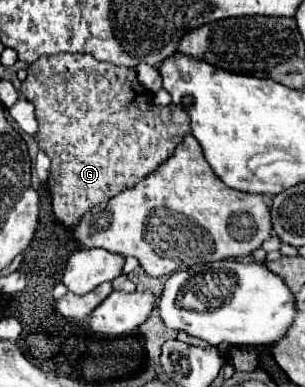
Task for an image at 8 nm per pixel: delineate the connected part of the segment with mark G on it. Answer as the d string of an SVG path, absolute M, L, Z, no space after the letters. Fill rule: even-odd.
M47 55L39 57L27 67L27 79L21 83L21 93L35 107L39 131L37 145L51 159L49 171L49 193L53 199L55 217L75 227L79 219L101 201L131 189L137 181L153 173L163 161L167 161L175 147L189 133L189 115L179 105L153 105L153 93L147 91L139 79L135 67L111 65L93 59L93 55Z

